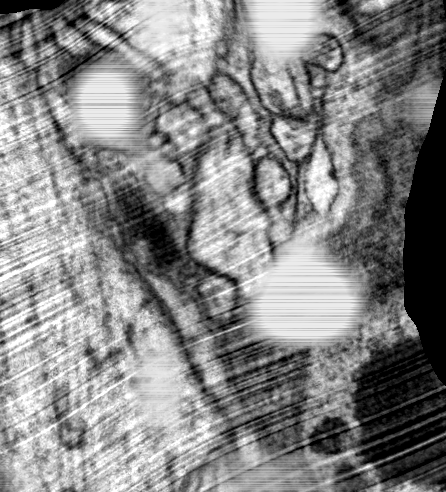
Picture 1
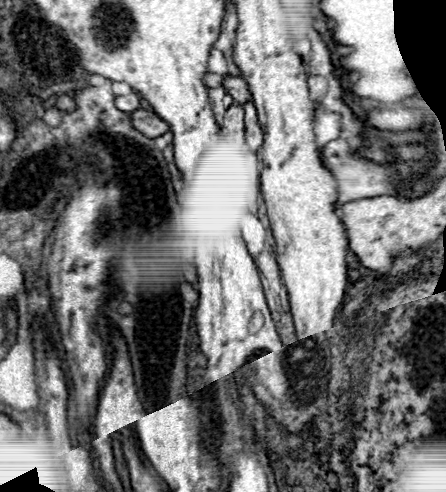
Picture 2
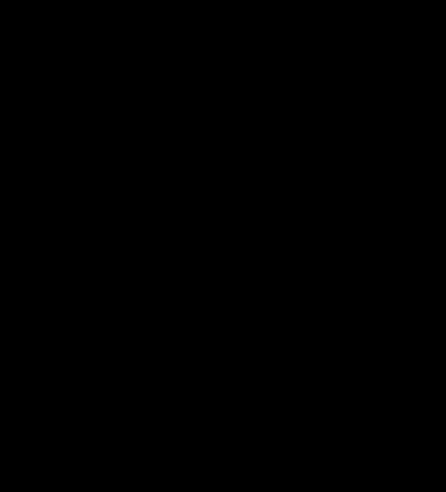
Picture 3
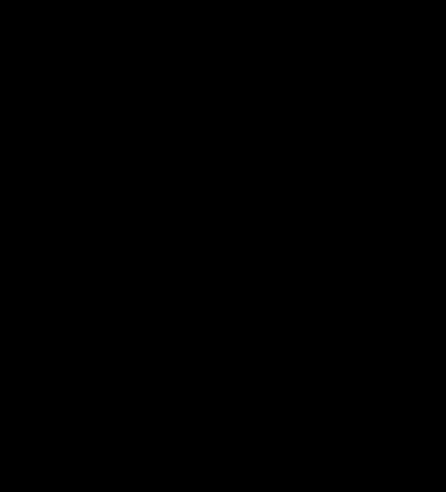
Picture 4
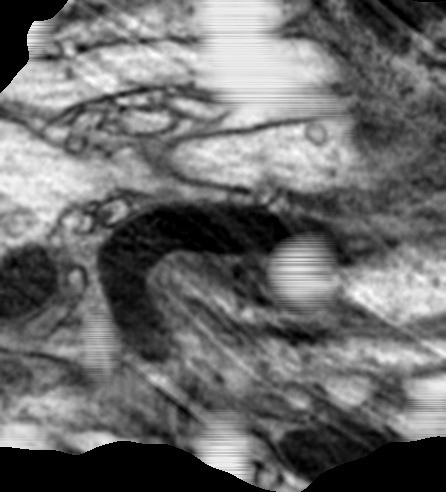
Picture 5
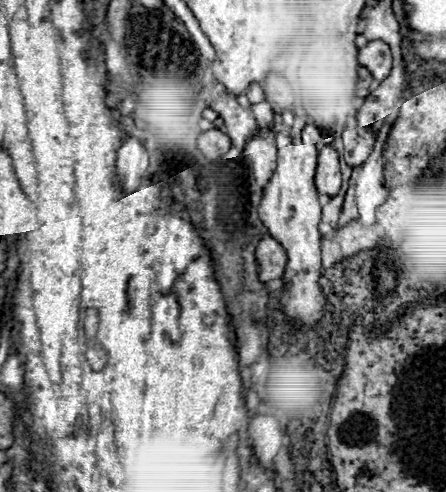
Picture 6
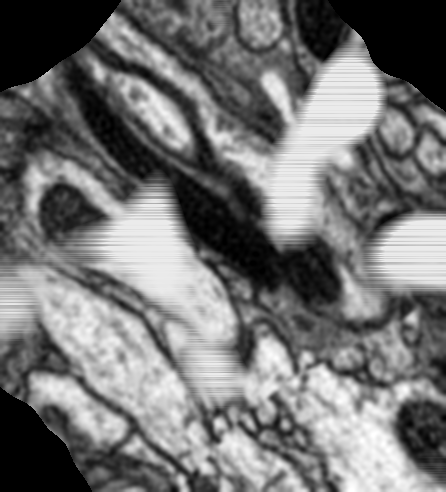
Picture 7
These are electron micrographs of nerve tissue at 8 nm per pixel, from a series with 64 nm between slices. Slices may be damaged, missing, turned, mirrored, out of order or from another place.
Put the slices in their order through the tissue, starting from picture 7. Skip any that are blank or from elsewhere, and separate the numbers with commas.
7, 2, 5, 6, 1

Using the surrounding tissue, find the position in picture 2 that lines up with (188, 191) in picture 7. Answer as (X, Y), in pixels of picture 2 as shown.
(149, 360)

